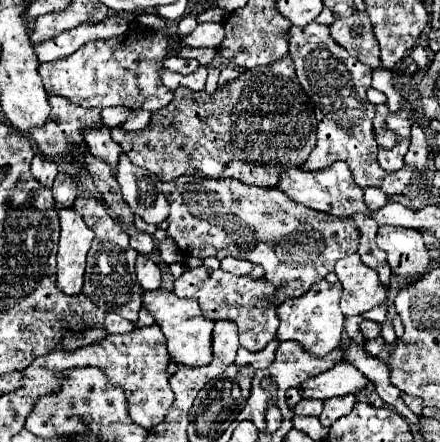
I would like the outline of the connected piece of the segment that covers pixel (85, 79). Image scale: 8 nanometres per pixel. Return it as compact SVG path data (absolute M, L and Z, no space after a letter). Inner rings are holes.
M200 23L184 39L174 37L164 29L162 31L132 29L120 37L112 37L106 41L88 41L84 47L80 47L76 53L68 57L42 63L40 75L48 95L52 93L64 95L76 105L96 107L96 109L122 105L128 109L156 111L172 101L172 91L160 81L160 69L164 67L164 59L174 49L174 45L218 49L222 39L224 39L224 29L220 23Z

